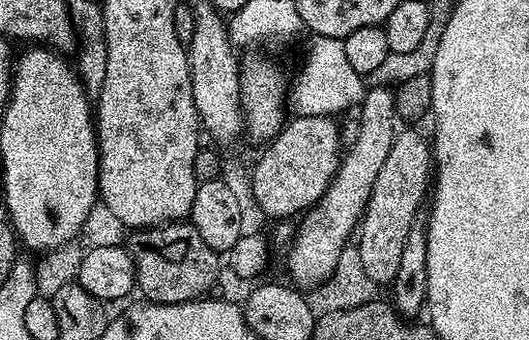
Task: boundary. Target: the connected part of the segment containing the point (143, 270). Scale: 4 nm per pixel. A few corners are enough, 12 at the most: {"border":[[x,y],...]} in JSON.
{"border":[[187,220],[127,234],[136,289],[203,298],[222,267]]}

